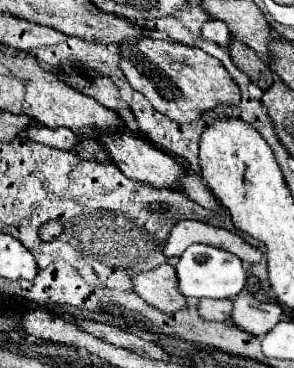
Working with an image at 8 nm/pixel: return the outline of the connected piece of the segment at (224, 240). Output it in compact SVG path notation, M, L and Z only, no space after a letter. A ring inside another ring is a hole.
M179 220L169 232L163 254L181 256L185 252L185 248L191 244L207 244L207 246L217 246L217 248L229 250L231 254L241 258L243 264L255 264L261 260L261 252L257 248L249 246L237 234L197 222L197 220Z

